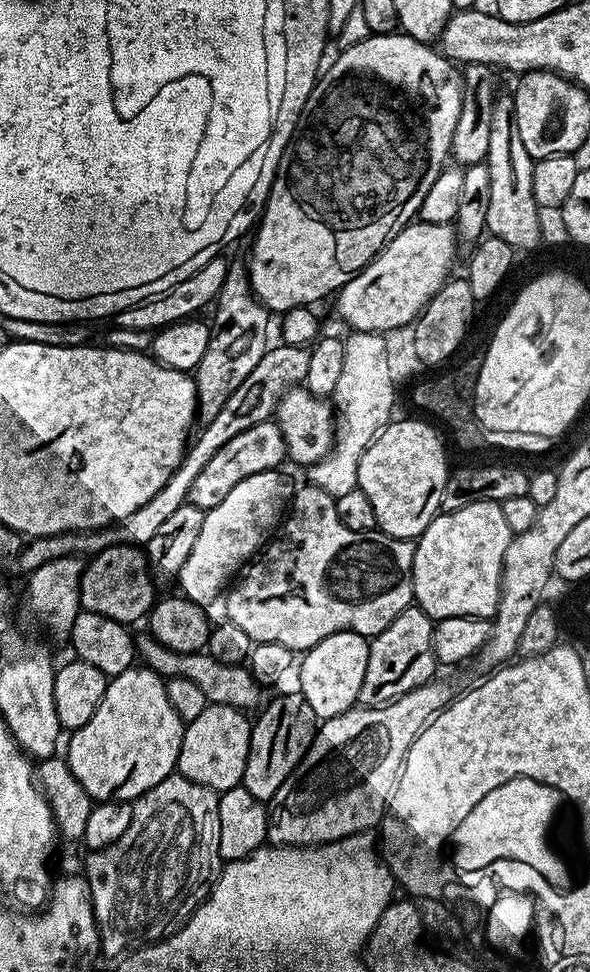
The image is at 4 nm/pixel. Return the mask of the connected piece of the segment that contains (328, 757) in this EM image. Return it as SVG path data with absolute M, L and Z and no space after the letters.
M433 678L379 708L357 706L323 721L316 729L312 745L302 762L282 782L268 808L268 840L276 846L315 846L329 844L359 832L375 829L384 819L388 800L400 777L411 744L445 707L458 696L452 680Z

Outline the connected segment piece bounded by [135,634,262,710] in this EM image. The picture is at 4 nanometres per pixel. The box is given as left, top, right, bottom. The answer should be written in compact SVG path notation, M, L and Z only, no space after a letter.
M150 634L143 635L135 637L136 651L143 667L148 668L151 672L157 672L165 678L173 676L190 678L204 691L210 704L225 704L241 710L249 710L248 708L254 707L256 703L258 703L257 705L261 703L260 692L262 692L262 686L252 677L251 672L244 664L218 662L218 658L209 656L207 651L204 650L199 652L170 650L166 646L162 646L162 642L158 642Z

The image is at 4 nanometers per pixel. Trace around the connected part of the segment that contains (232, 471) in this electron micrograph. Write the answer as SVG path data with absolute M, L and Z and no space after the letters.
M271 419L258 422L258 426L250 426L250 430L242 430L242 434L230 438L230 442L226 442L226 446L222 446L222 450L210 458L209 464L198 474L198 478L194 478L194 486L190 486L188 503L205 510L218 506L218 502L222 502L222 498L226 498L226 494L230 494L230 490L242 482L242 478L250 478L250 474L271 468L279 469L283 465L280 463L285 460L283 434L277 421Z

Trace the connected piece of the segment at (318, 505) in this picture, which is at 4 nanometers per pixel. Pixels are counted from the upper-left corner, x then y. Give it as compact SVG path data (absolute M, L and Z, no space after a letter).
M311 482L305 483L305 488L297 487L293 491L290 507L279 525L278 535L243 569L242 575L231 585L230 591L227 593L227 596L229 595L227 623L239 626L244 633L250 634L253 645L262 642L278 642L278 646L286 646L294 654L307 652L309 648L318 646L318 642L322 642L322 638L330 638L330 634L335 632L353 632L369 638L377 636L382 634L382 630L386 630L386 626L390 626L390 622L394 622L394 618L398 618L398 614L402 614L402 610L413 607L412 563L415 549L415 543L411 540L395 540L392 536L379 530L359 532L342 526L342 518L338 518L336 509L336 497L326 494L326 490L314 486Z

